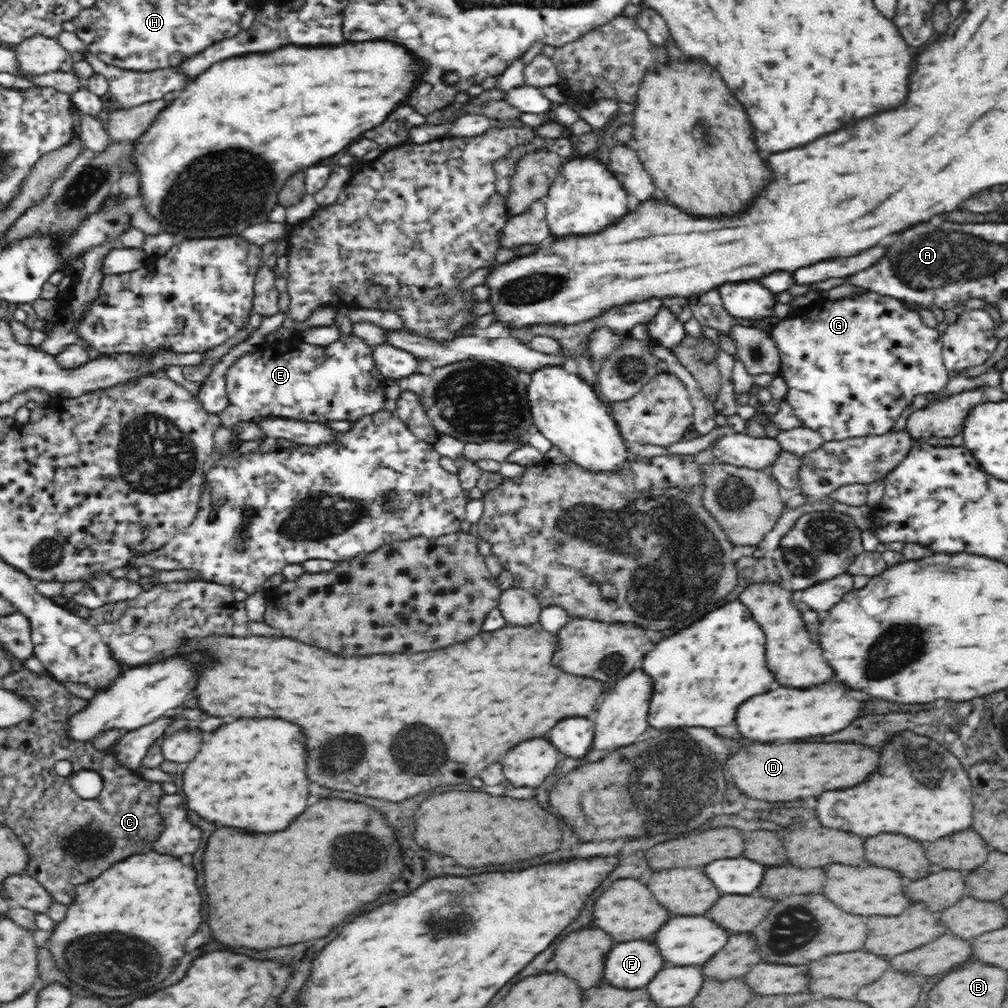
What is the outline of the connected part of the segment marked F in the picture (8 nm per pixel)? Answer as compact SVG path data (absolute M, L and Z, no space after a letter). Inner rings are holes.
M642 940L620 942L608 954L604 962L604 980L618 988L642 988L662 968L658 950Z

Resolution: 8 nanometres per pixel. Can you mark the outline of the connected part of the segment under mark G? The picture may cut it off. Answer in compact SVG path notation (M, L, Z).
M874 291L842 300L821 299L806 314L778 322L769 336L780 353L780 372L788 387L785 401L801 424L821 434L824 441L888 433L915 396L944 390L952 374L944 364L940 333L926 326L903 300Z

